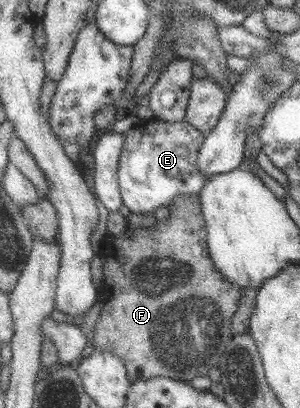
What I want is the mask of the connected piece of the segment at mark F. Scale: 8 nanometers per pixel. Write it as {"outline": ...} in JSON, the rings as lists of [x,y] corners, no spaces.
{"outline":[[[200,194],[178,196],[170,208],[169,218],[157,221],[153,227],[129,228],[118,236],[105,237],[100,253],[104,257],[104,285],[110,296],[94,326],[93,351],[112,351],[121,356],[133,381],[168,376],[192,382],[219,366],[235,336],[233,320],[241,306],[244,288],[232,284],[210,256],[209,233]]]}

